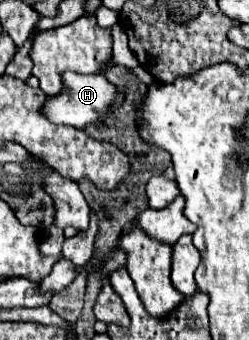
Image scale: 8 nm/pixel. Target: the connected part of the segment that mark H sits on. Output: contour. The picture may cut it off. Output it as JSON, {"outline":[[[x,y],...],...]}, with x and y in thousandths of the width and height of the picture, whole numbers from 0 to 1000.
{"outline":[[[257,209],[249,244],[257,244],[257,268],[217,285],[193,285],[161,321],[209,362],[337,379],[353,362],[369,362],[369,350],[402,350],[402,338],[434,338],[434,315],[466,285],[466,262],[434,244],[418,221],[321,221],[321,215]]]}

